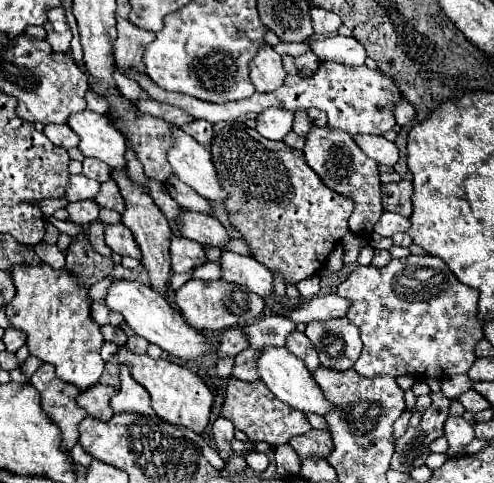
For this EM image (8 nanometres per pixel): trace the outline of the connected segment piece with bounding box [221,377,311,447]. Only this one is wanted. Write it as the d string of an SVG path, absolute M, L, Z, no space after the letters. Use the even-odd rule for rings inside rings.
M229 377L227 381L227 395L225 395L225 403L221 407L221 417L229 417L229 421L235 425L235 429L243 431L249 441L257 443L257 441L265 441L271 447L277 445L285 445L289 443L291 437L303 435L311 429L305 413L295 411L293 407L287 407L283 401L279 401L263 381L255 381L255 383L247 383L247 381L239 381L237 377Z

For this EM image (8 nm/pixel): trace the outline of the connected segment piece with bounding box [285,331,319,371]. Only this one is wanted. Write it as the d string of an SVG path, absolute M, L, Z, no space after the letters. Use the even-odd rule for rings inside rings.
M293 331L289 337L287 337L287 345L285 345L295 357L299 357L305 367L309 371L315 371L319 367L319 359L317 359L317 351L313 347L313 343L299 331Z

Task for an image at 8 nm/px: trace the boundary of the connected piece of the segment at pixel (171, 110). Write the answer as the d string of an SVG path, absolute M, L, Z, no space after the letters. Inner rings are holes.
M141 99L141 101L137 101L137 109L143 111L143 113L149 113L149 115L153 115L153 117L165 119L165 121L177 125L177 127L193 121L193 117L191 117L189 113L185 113L183 109L177 109L177 107L173 107L173 105L159 103L159 101L153 101L153 99Z

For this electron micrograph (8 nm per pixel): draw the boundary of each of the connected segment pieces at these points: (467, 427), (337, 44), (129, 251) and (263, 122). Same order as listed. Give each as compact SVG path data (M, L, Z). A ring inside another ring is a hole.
M449 417L445 423L445 437L449 441L447 455L463 455L465 447L475 439L473 425L463 417Z
M325 37L325 39L307 39L307 43L313 53L319 57L319 61L335 61L343 65L363 65L367 55L365 49L353 39L353 37Z
M117 223L117 225L107 225L105 227L105 243L119 255L127 255L127 257L133 257L133 259L139 259L141 261L141 251L139 251L139 245L133 237L133 233L123 225L123 223Z
M267 109L257 117L257 131L265 139L283 141L285 135L291 131L293 125L293 113L283 109Z

